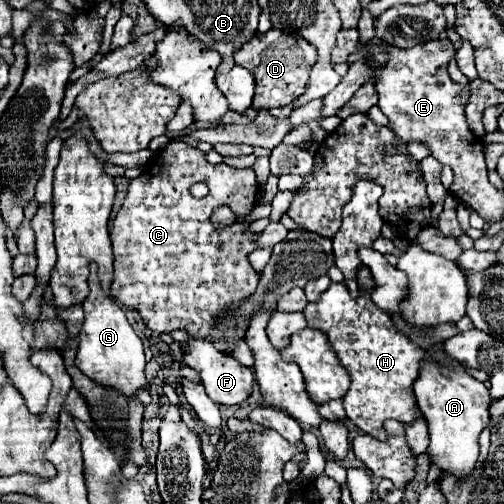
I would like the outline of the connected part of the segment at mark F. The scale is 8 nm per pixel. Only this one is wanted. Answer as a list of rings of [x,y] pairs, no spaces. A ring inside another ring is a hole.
[[[190,338],[190,342],[186,344],[186,350],[184,350],[184,362],[200,374],[206,394],[216,404],[224,404],[224,406],[242,404],[254,390],[254,372],[250,368],[242,366],[234,356],[218,352],[214,346],[210,346],[210,340]]]

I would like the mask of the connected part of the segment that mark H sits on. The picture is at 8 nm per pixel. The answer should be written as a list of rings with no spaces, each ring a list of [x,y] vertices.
[[[330,284],[318,302],[304,308],[304,318],[310,328],[322,330],[328,336],[336,356],[348,370],[350,390],[342,402],[346,416],[364,434],[386,441],[384,422],[388,418],[400,420],[404,424],[412,424],[414,420],[422,418],[422,412],[416,408],[412,384],[418,376],[424,352],[408,338],[408,334],[394,326],[392,318],[386,316],[386,312],[382,312],[370,300],[370,296],[352,298],[346,284]]]

